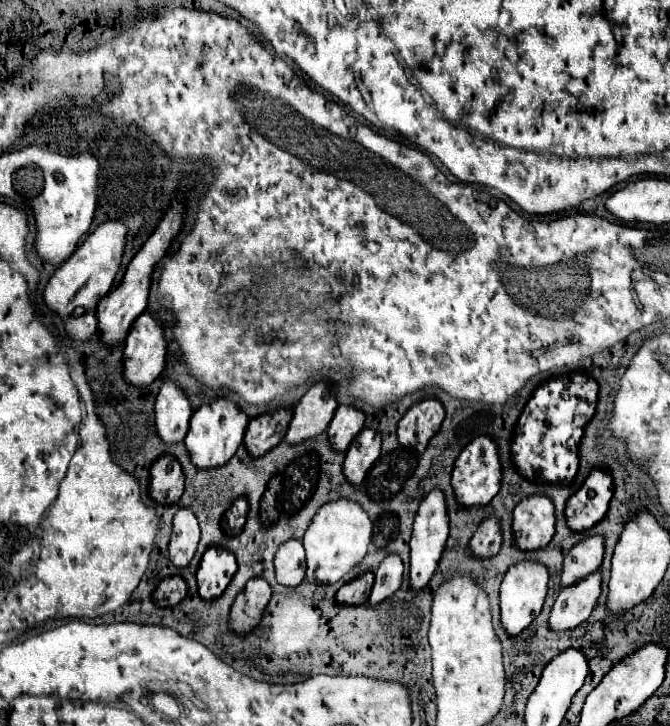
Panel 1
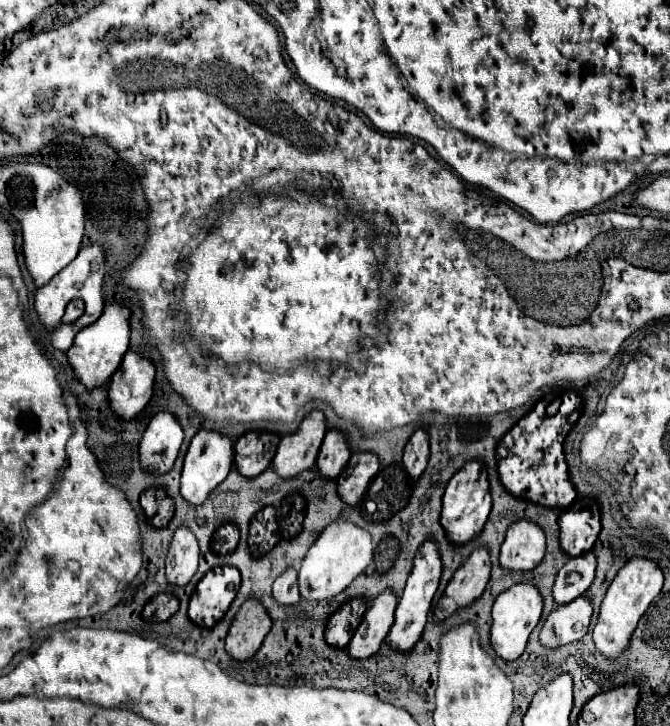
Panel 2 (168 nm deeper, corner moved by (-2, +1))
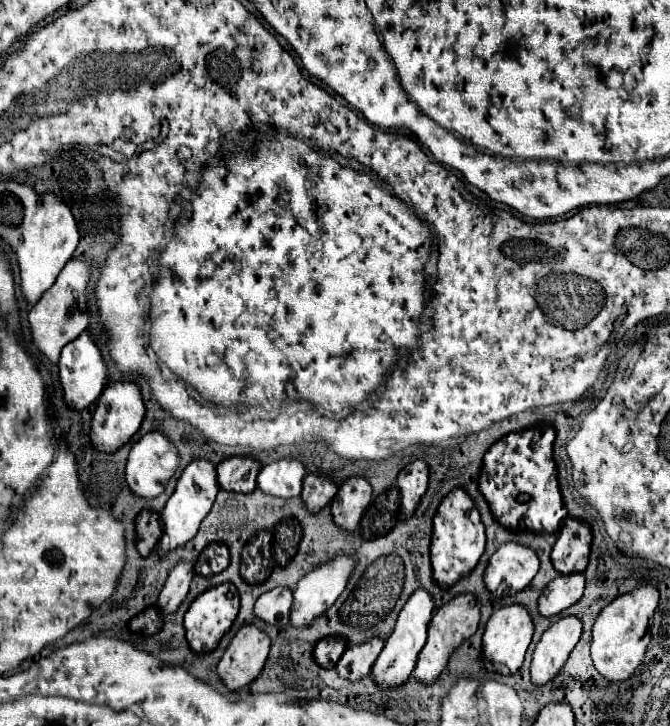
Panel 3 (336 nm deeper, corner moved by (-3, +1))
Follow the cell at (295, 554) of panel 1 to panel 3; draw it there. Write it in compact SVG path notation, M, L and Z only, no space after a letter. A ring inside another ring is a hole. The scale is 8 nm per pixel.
M276 587L276 589L264 593L256 601L254 615L270 625L284 627L284 625L288 625L290 605L292 605L292 591L286 587Z

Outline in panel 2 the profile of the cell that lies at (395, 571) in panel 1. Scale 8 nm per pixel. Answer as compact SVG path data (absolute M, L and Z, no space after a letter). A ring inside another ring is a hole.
M391 589L381 591L371 603L367 613L363 615L361 625L357 627L353 639L349 641L349 653L353 657L373 655L373 651L381 645L393 625L393 613L397 607L397 595Z

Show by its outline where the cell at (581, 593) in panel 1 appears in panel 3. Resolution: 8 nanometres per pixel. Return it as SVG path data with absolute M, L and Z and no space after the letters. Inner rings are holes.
M564 617L546 629L532 657L530 679L534 687L546 685L560 673L580 635L582 623L578 623L578 619L574 617Z

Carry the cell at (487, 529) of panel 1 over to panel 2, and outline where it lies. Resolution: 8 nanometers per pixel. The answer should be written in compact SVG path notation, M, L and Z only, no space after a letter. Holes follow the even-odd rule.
M487 547L473 549L473 553L455 571L443 597L439 599L441 611L445 611L445 617L475 601L483 593L489 581L489 573L491 573L489 549Z

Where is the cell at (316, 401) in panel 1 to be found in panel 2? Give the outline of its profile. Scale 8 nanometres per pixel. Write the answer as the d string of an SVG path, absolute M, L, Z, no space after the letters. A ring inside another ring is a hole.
M323 411L307 413L297 431L285 435L279 441L277 455L273 459L275 471L279 471L283 479L291 479L293 475L297 475L297 471L311 467L317 459L325 431L327 427Z

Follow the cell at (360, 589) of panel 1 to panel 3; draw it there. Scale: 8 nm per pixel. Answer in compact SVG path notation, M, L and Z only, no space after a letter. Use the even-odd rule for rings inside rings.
M326 637L326 639L316 643L314 661L324 669L334 667L338 663L338 659L342 657L344 649L346 649L346 639L342 639L342 637Z

